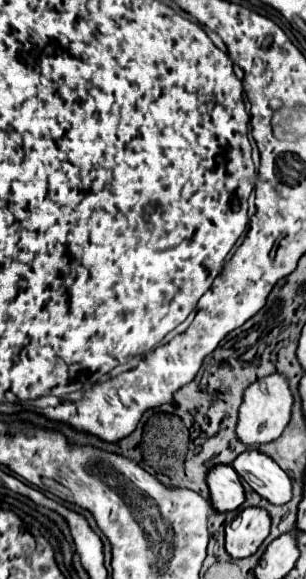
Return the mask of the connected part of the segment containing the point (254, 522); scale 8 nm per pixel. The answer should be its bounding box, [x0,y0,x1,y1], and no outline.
[225,509,271,559]

